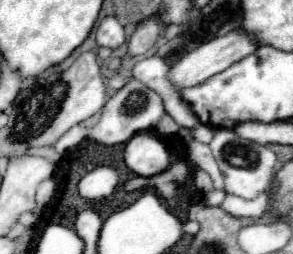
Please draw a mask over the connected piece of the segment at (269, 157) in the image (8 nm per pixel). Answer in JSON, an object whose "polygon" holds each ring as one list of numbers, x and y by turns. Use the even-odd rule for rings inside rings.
{"polygon":[[216,130,212,142,210,142,210,150,216,158,216,164,220,168,220,172,224,174,224,186,228,194,252,200,256,196,260,196,262,192,268,192,272,182,274,182,274,164,276,164,276,156,268,146,256,146,254,142,248,142,240,136,236,136,232,130]]}

